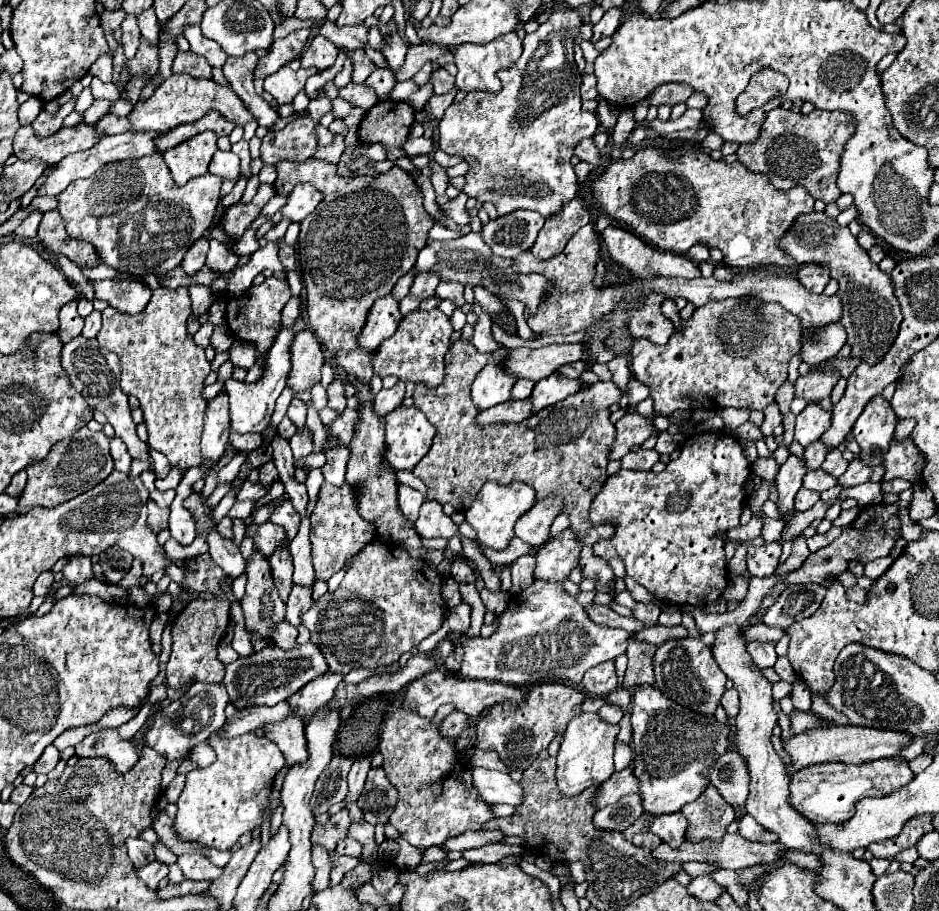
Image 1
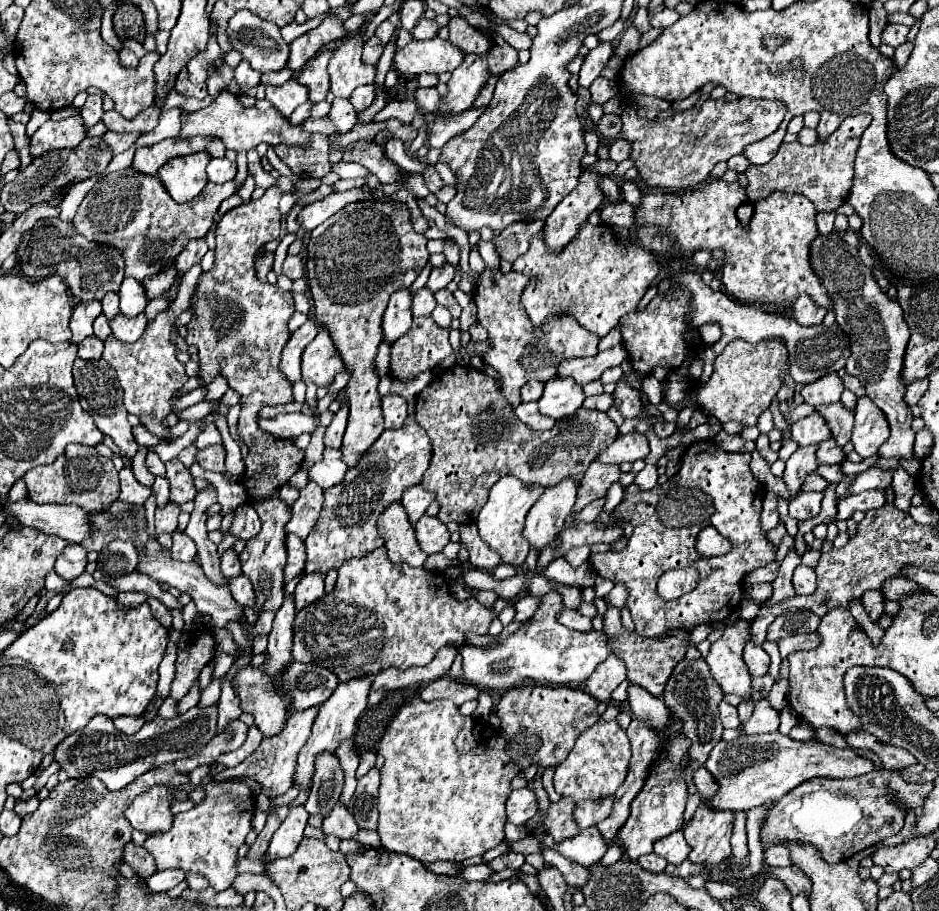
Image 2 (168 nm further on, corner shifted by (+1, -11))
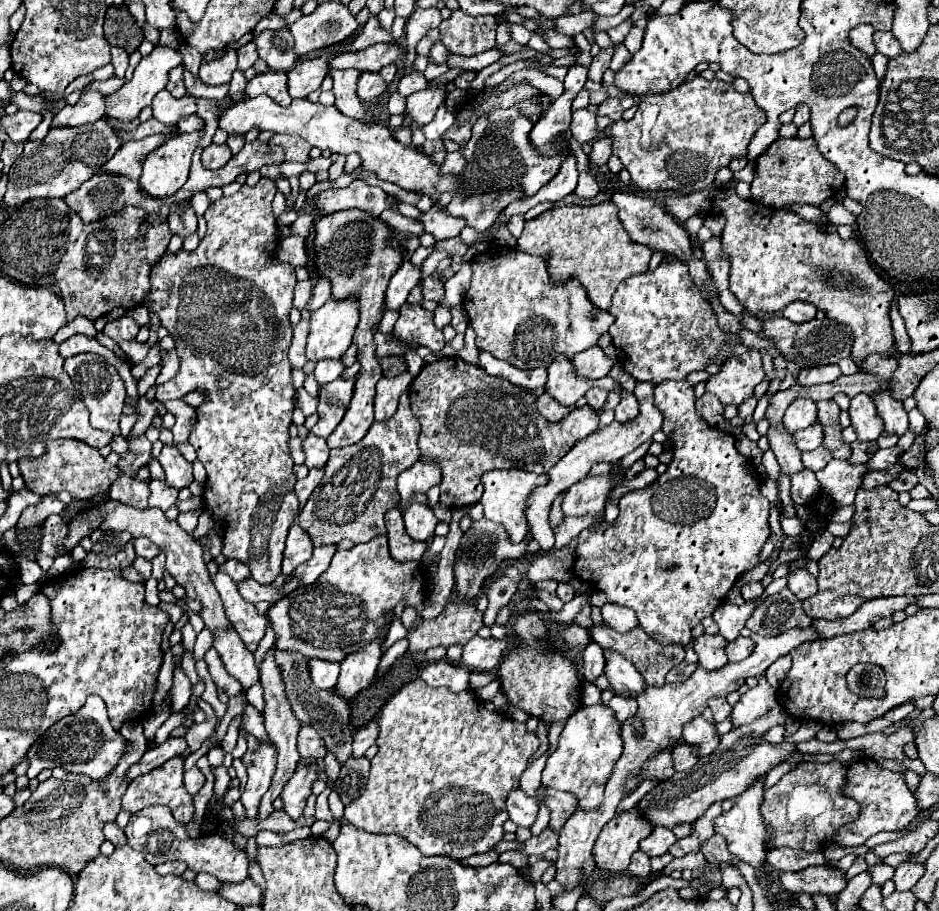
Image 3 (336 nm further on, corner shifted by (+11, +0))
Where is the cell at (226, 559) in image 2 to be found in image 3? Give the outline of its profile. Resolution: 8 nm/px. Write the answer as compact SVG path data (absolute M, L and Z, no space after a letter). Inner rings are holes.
M229 560L229 562L225 562L225 566L219 566L219 570L225 570L225 574L229 574L235 582L243 582L243 580L251 578L249 568L239 560Z

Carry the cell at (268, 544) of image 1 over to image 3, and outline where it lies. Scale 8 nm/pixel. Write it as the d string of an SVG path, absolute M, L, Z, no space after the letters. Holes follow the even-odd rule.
M295 522L287 536L287 548L283 556L283 574L289 576L299 564L307 562L313 554L313 542L309 534Z

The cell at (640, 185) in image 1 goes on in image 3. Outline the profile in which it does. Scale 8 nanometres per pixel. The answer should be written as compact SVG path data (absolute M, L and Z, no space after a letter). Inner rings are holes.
M705 188L689 196L675 196L665 200L667 212L675 216L679 222L685 222L693 214L723 214L727 224L721 234L723 254L731 260L729 270L729 288L735 298L753 314L779 314L787 304L801 300L811 302L819 310L827 314L827 318L847 324L854 334L851 360L861 370L865 358L869 354L897 354L895 338L889 320L889 304L895 298L895 290L889 282L885 282L869 264L865 250L859 246L855 238L843 240L839 234L829 234L817 228L815 222L805 222L801 216L777 208L767 208L757 204L757 210L751 202L739 198L733 188Z

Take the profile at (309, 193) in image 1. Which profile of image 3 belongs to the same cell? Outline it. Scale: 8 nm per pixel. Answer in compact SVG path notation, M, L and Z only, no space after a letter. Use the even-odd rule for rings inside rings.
M363 180L353 182L349 188L329 188L315 198L315 208L323 214L333 214L337 210L359 208L379 218L383 210L397 206L399 200L381 188L369 186Z

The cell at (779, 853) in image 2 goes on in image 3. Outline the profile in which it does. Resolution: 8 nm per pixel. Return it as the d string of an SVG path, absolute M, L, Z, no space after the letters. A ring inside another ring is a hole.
M773 848L767 854L767 862L781 872L799 872L807 866L825 864L825 856L821 852L805 852L793 848Z

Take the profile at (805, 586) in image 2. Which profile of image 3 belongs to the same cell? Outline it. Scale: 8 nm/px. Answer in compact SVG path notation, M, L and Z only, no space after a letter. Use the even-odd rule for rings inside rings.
M797 570L789 574L789 584L787 588L799 598L799 600L807 600L817 592L817 580L807 572L807 570Z

